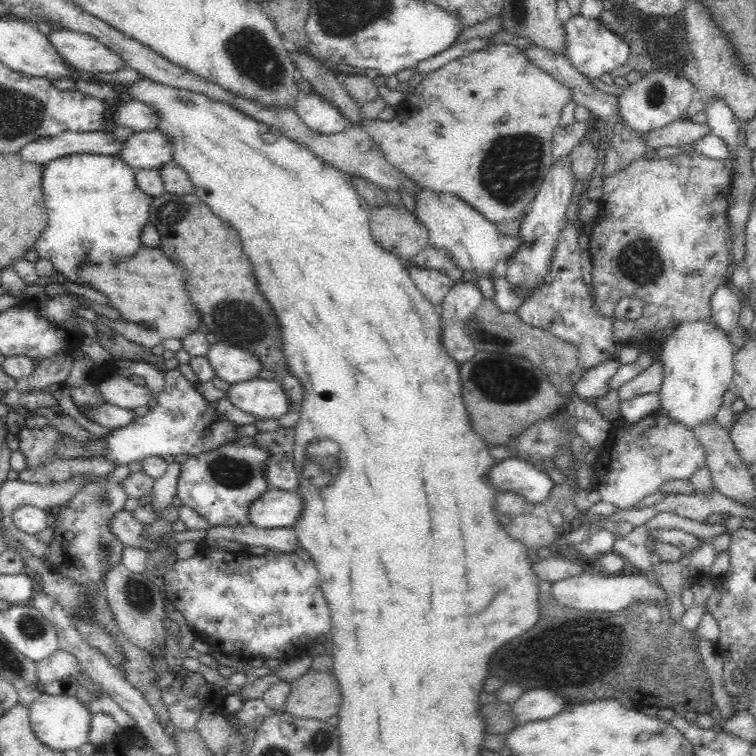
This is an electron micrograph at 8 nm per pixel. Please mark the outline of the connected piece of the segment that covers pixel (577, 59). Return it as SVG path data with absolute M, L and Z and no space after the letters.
M581 13L571 14L568 22L564 24L564 31L566 31L565 55L576 70L586 75L589 80L598 80L604 72L609 73L628 60L630 50L628 43L597 19L587 20Z

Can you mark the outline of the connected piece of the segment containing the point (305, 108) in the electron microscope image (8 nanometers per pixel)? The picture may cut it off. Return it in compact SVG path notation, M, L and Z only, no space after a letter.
M300 90L295 98L294 109L308 128L320 134L342 132L348 126L346 117L336 108L336 105L314 90L309 94Z

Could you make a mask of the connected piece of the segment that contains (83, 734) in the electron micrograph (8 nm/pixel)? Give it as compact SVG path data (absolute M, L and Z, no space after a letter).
M44 692L32 701L29 712L32 731L45 746L62 752L79 749L89 742L92 713L76 696L50 696Z

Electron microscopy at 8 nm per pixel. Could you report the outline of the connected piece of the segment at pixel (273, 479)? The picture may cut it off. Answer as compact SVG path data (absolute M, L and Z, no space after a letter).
M280 426L275 431L258 431L252 437L254 445L264 447L272 453L266 468L270 489L295 492L300 479L294 464L294 428Z

